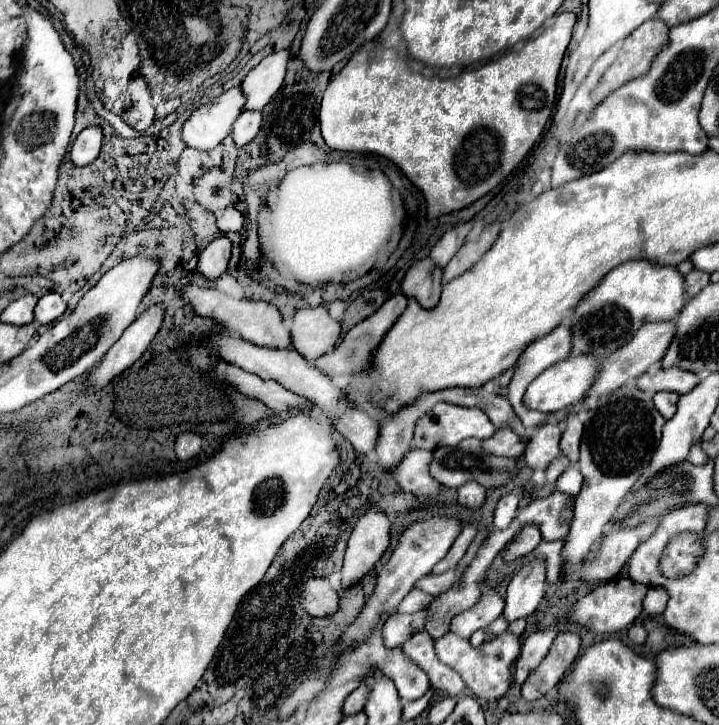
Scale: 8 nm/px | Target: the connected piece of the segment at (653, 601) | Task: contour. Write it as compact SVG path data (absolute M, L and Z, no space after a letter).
M649 588L645 598L643 598L643 612L655 616L655 614L661 614L665 610L665 604L667 604L667 592L663 588Z

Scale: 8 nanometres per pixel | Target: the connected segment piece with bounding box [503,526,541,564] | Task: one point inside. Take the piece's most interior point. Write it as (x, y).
(526, 541)

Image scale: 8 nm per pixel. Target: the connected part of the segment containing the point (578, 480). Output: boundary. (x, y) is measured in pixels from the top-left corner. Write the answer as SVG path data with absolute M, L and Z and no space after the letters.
M569 466L559 478L557 478L557 490L563 492L563 494L569 494L569 496L577 496L581 486L583 486L583 476L581 472L575 468L575 466Z

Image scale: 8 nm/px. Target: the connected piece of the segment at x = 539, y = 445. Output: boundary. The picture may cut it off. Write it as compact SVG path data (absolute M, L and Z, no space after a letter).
M543 424L531 434L529 448L525 452L525 462L531 470L545 470L553 460L561 456L561 434L563 428L559 424Z

